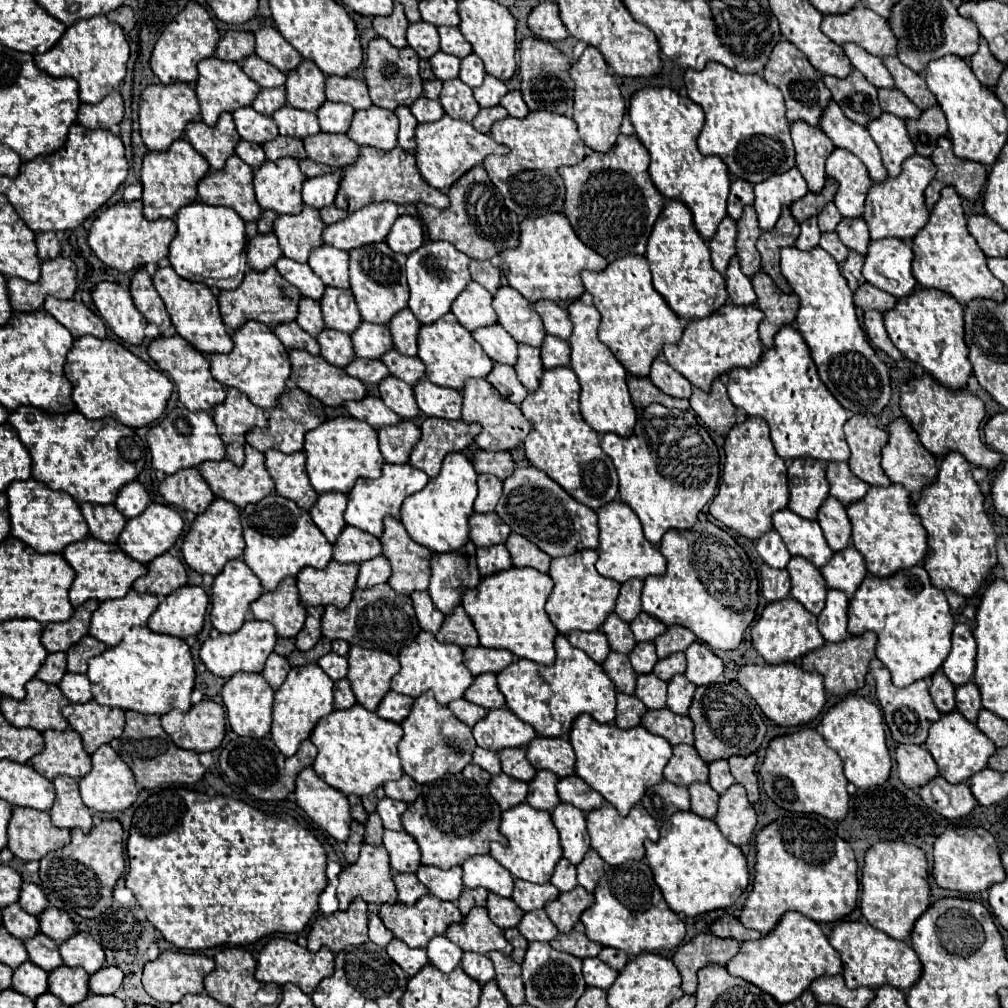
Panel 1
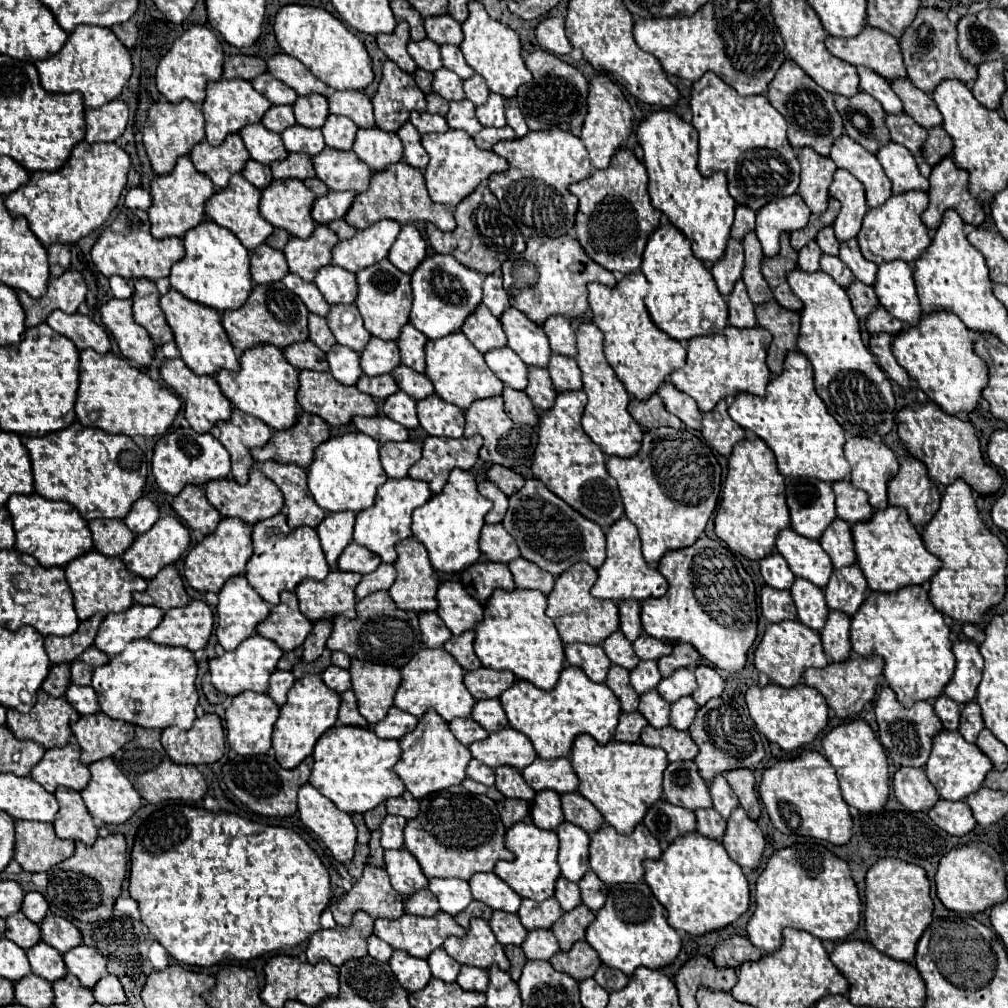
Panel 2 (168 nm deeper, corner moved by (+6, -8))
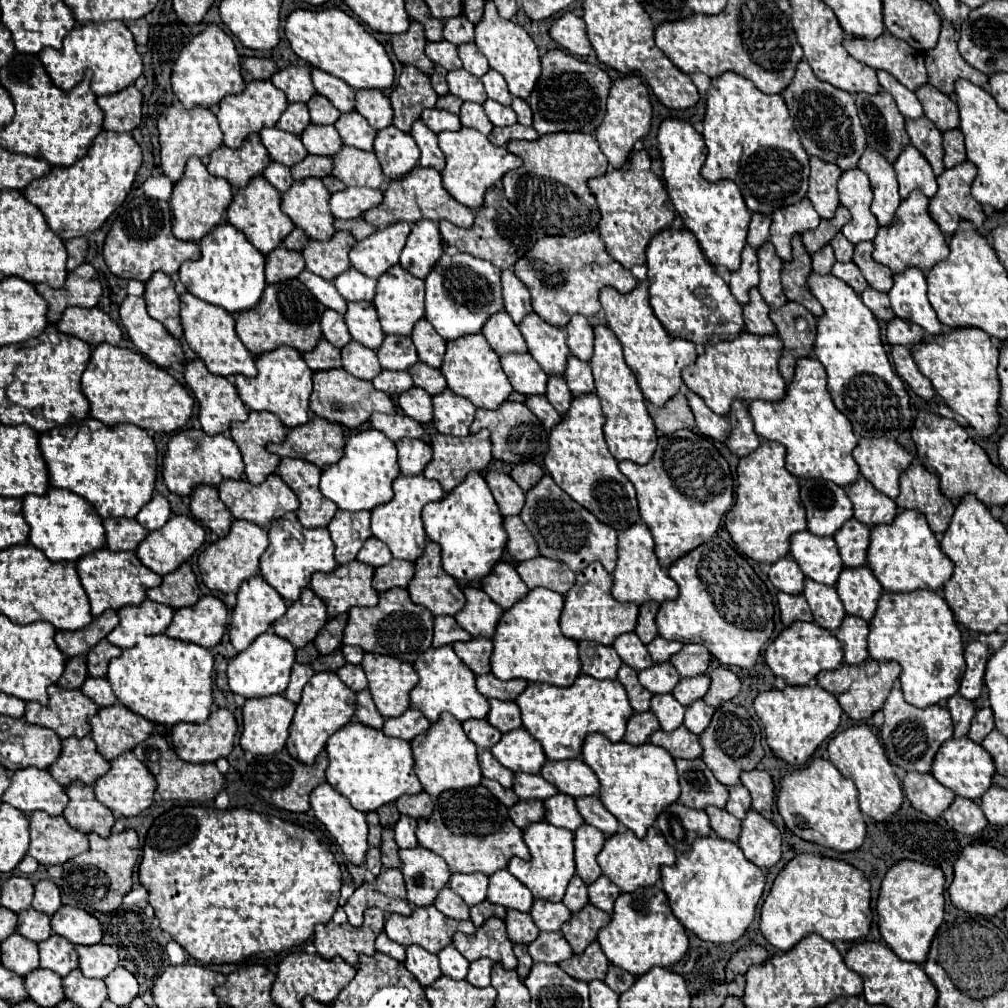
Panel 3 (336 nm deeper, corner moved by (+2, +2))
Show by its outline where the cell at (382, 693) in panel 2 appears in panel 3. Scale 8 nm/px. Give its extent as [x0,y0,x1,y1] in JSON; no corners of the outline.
[362,653,418,717]

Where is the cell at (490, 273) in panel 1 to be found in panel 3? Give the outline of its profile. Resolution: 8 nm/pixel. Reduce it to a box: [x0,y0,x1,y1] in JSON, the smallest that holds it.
[500,269,532,323]

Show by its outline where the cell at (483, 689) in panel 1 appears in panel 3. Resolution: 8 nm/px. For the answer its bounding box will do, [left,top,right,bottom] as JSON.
[486,701,522,733]

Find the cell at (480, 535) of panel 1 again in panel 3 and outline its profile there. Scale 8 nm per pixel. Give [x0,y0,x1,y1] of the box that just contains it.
[504,515,538,561]

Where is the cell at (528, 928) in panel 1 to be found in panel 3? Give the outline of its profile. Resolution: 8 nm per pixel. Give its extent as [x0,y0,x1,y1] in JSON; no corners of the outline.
[528,931,572,963]

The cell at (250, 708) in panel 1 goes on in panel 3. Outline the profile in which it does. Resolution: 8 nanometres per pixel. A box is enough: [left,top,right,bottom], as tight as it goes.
[240,695,296,755]

